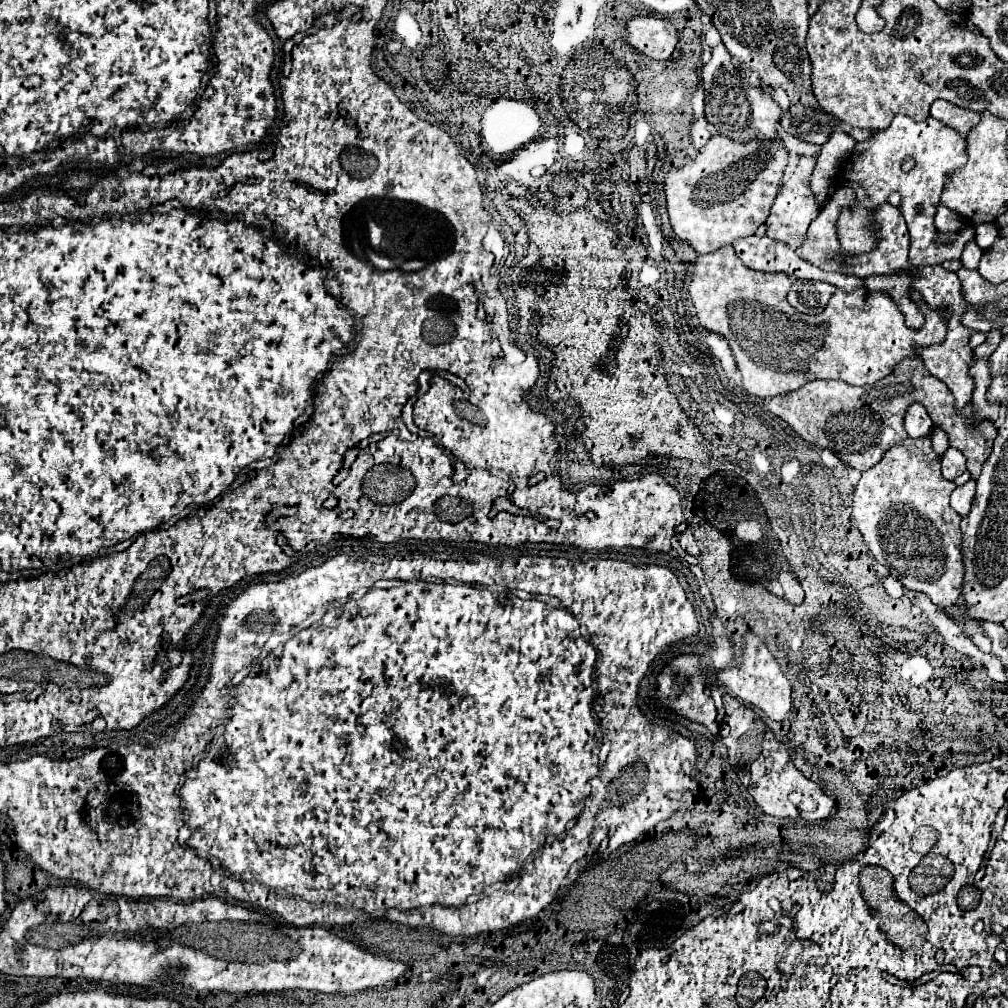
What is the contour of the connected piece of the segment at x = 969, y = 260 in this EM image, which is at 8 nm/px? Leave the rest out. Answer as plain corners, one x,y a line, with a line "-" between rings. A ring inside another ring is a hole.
969,242
969,246
965,246
965,250
963,250
961,264
963,264
963,266
967,266
967,268
977,270
977,268
979,268
981,254
983,254
983,250
981,250
981,248
979,248
975,242

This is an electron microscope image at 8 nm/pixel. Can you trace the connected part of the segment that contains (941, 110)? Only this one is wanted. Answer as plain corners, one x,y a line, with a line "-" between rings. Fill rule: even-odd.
935,100
931,104
931,116
941,120
945,126
957,130
963,138
971,132
971,128
975,128
979,124
979,118
981,118
981,114
959,108
947,100

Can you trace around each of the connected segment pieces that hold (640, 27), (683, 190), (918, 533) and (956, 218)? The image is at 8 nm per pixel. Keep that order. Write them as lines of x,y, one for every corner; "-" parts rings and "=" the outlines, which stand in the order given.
637,16
627,24
627,40
639,52
655,60
669,60
677,46
677,30
665,18
=
715,134
709,144
697,152
695,160
665,176
667,208
673,232
689,242
697,252
707,254
733,244
741,236
751,236
767,220
767,214
779,194
783,170
787,166
783,140
757,140
749,144
731,142
=
929,438
911,440
893,446
885,452
883,460
861,474
861,480
853,494
853,518
859,526
867,550
871,550
873,560
889,570
891,576
903,582
911,590
929,594
935,602
955,602
963,586
963,564
961,564
961,516
949,506
949,496
955,482
945,480
941,473
941,456
931,448
=
939,205
935,215
935,226
941,233
954,233
960,230
961,225
966,224
965,220
949,208

